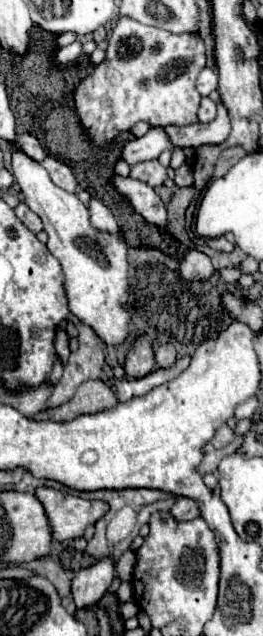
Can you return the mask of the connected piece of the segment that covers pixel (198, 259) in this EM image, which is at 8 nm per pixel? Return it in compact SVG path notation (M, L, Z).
M189 250L179 262L179 270L187 280L205 280L213 274L213 264L207 254L199 250Z

